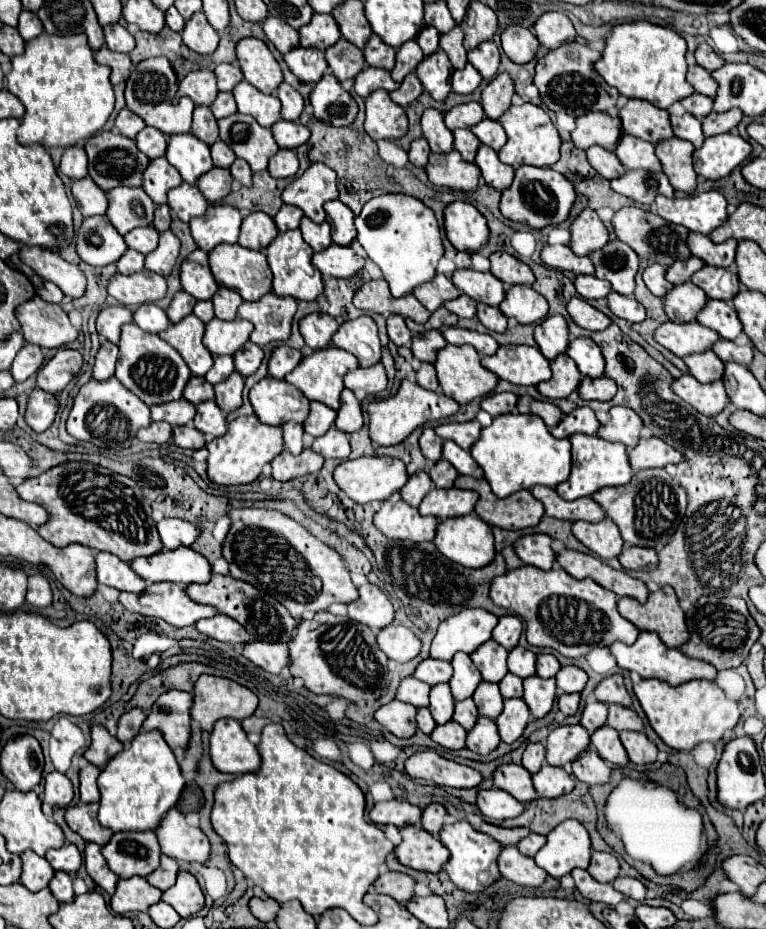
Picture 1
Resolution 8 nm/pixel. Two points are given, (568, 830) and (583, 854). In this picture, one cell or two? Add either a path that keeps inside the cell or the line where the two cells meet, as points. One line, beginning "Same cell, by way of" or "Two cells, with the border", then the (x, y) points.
Same cell, by way of (581, 839)

